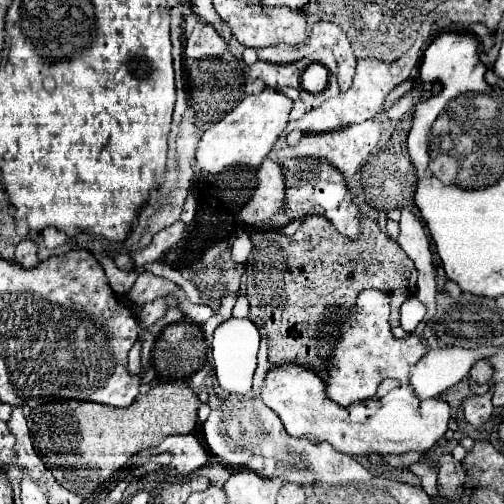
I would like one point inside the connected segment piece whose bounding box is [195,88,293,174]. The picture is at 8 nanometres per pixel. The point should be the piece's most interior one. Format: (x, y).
(246, 135)

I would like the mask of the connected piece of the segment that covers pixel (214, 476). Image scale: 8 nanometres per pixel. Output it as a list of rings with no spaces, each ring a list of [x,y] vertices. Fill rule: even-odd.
[[[213,466],[213,468],[203,468],[203,476],[207,476],[215,486],[223,486],[231,474],[225,466]]]

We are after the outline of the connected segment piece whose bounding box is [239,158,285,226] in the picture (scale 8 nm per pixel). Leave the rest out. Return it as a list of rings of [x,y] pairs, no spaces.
[[[265,160],[257,170],[257,188],[249,202],[241,208],[239,218],[247,226],[259,226],[283,208],[283,172],[273,160]]]

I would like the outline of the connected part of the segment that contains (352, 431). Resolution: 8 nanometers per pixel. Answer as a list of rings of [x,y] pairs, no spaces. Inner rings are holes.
[[[279,364],[271,366],[263,386],[263,402],[279,414],[285,430],[291,436],[311,434],[319,442],[331,442],[335,450],[349,456],[369,456],[369,454],[403,454],[403,452],[427,452],[445,434],[449,424],[449,404],[441,398],[417,398],[409,382],[391,390],[383,398],[371,398],[367,402],[357,402],[349,408],[339,408],[325,394],[325,382],[311,370],[299,364]]]

